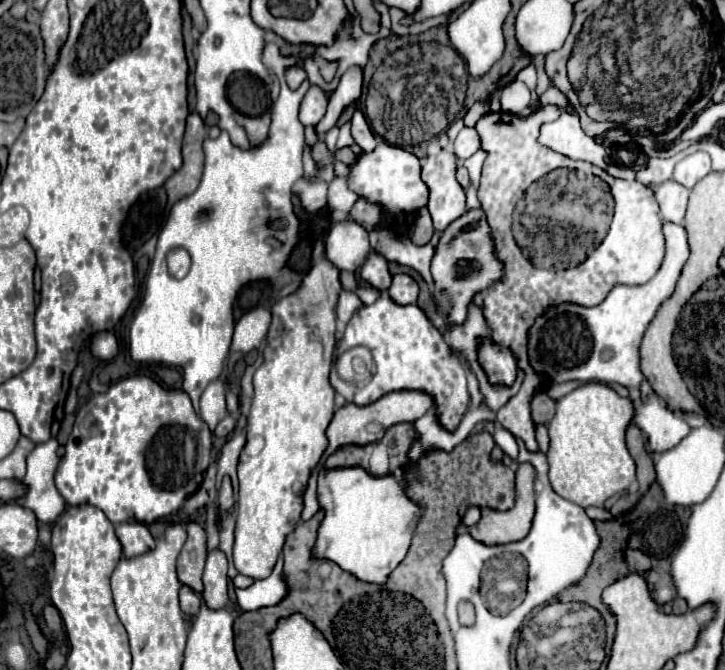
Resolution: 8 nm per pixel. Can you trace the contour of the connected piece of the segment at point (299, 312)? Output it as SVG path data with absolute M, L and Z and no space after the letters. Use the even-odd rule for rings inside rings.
M322 258L320 262L316 262L312 266L312 272L308 272L302 280L302 286L296 294L292 296L286 296L282 300L278 300L274 306L272 306L272 326L270 326L270 332L268 332L268 338L266 338L266 346L264 346L264 360L260 364L260 368L254 372L254 398L252 398L252 410L248 414L248 434L246 434L246 446L242 450L242 456L240 456L240 464L238 464L238 516L236 516L236 528L234 528L234 566L240 574L252 578L252 580L264 580L270 576L282 548L284 548L284 542L286 542L286 536L296 528L296 522L300 522L300 514L302 514L302 508L304 508L304 500L302 500L302 494L308 486L308 478L312 474L312 470L318 466L326 446L328 446L328 438L326 438L326 428L334 416L334 388L330 386L330 380L328 380L328 374L330 374L330 366L332 366L332 352L334 352L334 330L336 330L336 300L338 300L338 292L342 290L340 286L340 270L326 258ZM304 308L312 308L312 316L308 316L308 320L304 320Z

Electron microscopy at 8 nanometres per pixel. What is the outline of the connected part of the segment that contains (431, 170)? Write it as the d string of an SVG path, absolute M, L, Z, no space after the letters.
M442 150L430 154L422 164L422 180L430 188L428 210L434 220L434 228L444 232L452 220L464 214L466 196L456 180L456 156Z

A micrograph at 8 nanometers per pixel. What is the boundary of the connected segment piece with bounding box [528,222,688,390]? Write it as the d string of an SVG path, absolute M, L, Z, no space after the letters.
M664 224L666 256L656 276L644 286L616 286L596 306L580 306L560 302L540 314L528 330L528 360L536 374L544 376L546 386L568 380L598 380L604 384L620 384L638 388L642 382L638 346L648 322L654 318L658 306L674 292L682 266L688 260L686 230L678 224Z

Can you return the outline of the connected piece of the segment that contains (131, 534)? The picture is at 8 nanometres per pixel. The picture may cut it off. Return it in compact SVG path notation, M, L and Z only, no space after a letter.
M124 522L116 526L116 536L122 544L124 556L140 556L144 552L150 552L154 548L154 538L148 532L148 528L140 522Z

